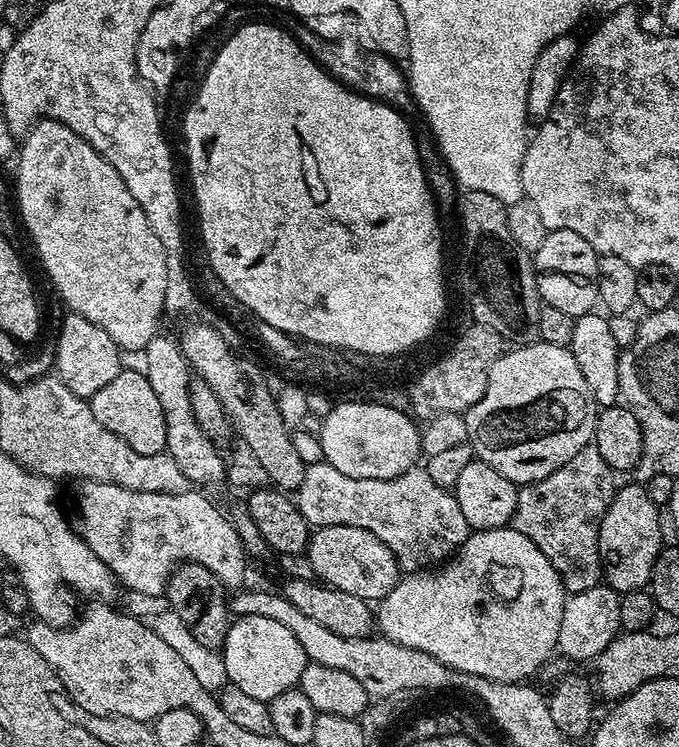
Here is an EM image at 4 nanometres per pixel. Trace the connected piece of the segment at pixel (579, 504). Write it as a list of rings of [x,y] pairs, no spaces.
[[[595,443],[582,446],[570,462],[566,462],[554,474],[536,480],[533,484],[525,484],[518,491],[518,506],[512,516],[511,527],[520,531],[538,546],[542,554],[551,560],[561,574],[565,593],[581,592],[597,587],[602,580],[600,563],[600,527],[606,510],[612,504],[612,498],[618,491],[617,477],[614,475],[606,458],[598,454]]]

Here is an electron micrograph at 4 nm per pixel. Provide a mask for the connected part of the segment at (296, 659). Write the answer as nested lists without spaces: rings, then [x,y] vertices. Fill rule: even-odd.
[[[241,616],[228,626],[222,649],[226,674],[238,690],[246,690],[253,698],[270,701],[278,694],[297,687],[304,667],[310,662],[302,650],[302,642],[274,618]]]

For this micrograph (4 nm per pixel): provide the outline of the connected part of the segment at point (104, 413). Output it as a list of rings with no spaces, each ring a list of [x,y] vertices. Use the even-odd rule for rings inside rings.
[[[120,371],[114,378],[114,382],[102,386],[102,390],[98,390],[98,394],[90,398],[90,403],[94,418],[98,418],[98,422],[102,422],[106,430],[110,430],[110,434],[118,434],[118,438],[122,438],[122,442],[126,442],[130,450],[138,454],[159,456],[167,449],[168,427],[162,402],[158,402],[158,394],[154,394],[148,377],[143,371]]]

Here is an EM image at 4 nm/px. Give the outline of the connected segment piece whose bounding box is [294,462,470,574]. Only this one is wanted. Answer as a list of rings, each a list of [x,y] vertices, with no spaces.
[[[327,462],[310,464],[304,469],[304,482],[294,499],[309,525],[320,528],[358,526],[362,530],[370,530],[374,538],[390,546],[401,569],[408,574],[428,570],[447,561],[459,552],[470,535],[455,495],[438,486],[420,466],[393,480],[375,480],[350,478],[350,474],[342,474],[342,470]]]

